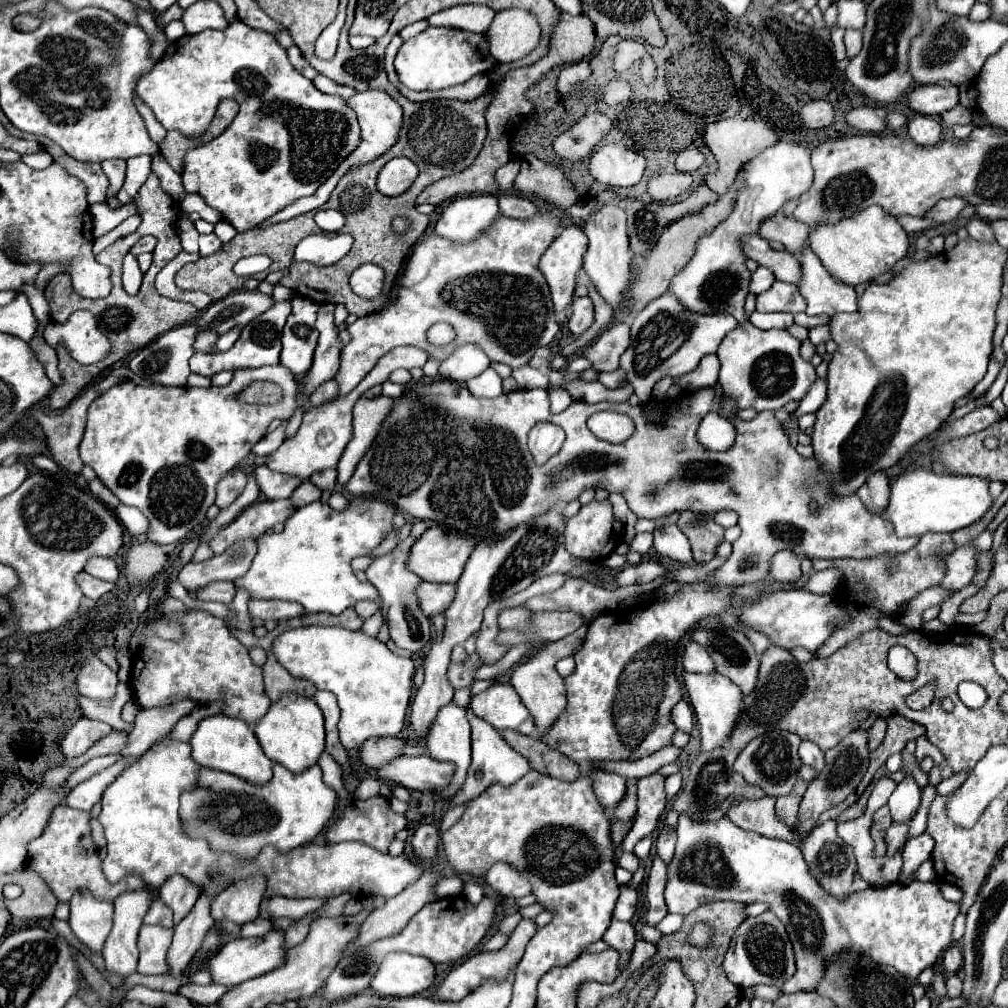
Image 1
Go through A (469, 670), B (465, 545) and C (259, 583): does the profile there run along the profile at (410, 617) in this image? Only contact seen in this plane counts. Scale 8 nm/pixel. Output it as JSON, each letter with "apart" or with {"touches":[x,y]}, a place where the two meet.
{"A":"apart","B":{"touches":[412,570]},"C":{"touches":[378,594]}}

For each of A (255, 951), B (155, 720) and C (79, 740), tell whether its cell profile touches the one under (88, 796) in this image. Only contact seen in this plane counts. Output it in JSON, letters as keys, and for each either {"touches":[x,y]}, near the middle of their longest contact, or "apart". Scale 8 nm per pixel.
{"A":"apart","B":{"touches":[129,756]},"C":"apart"}

